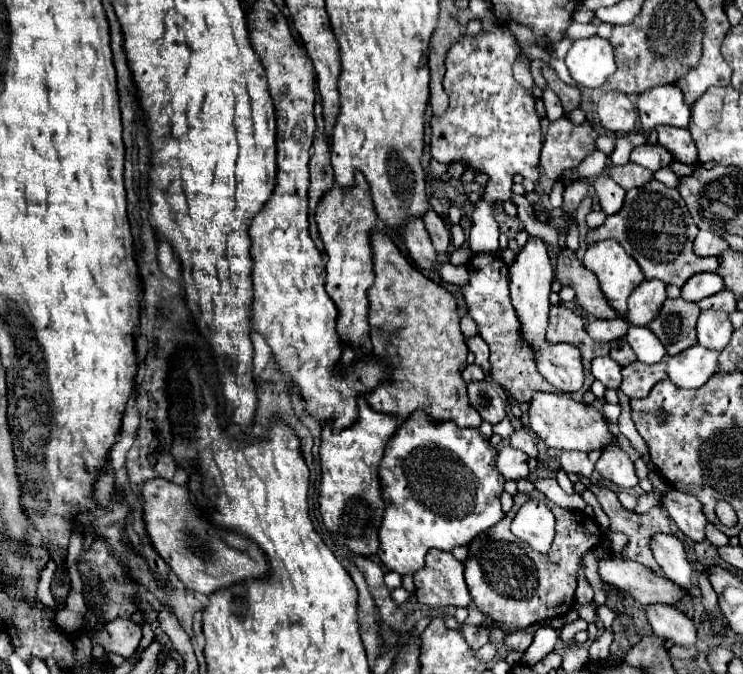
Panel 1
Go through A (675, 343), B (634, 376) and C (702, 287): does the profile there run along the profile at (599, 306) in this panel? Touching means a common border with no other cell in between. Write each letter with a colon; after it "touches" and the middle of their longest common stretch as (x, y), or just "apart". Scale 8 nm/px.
A: apart
B: apart
C: apart

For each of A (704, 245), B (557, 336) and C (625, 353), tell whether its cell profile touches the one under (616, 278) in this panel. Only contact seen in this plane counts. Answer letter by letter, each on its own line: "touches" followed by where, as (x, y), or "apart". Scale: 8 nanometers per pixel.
A: apart
B: apart
C: apart

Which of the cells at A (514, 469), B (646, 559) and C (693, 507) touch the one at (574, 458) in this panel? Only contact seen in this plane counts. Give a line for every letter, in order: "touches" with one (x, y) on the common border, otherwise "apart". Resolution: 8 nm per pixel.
A: apart
B: touches (584, 475)
C: apart

